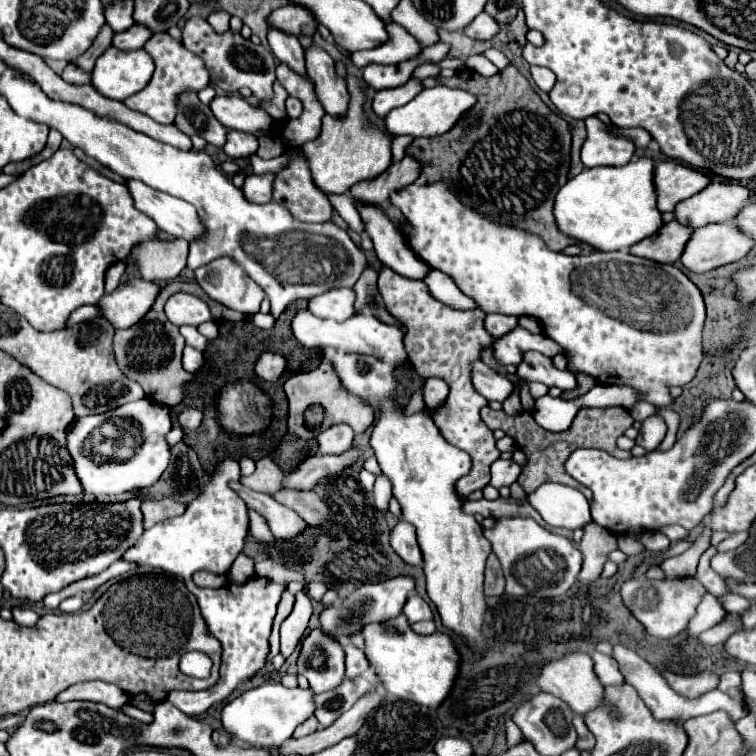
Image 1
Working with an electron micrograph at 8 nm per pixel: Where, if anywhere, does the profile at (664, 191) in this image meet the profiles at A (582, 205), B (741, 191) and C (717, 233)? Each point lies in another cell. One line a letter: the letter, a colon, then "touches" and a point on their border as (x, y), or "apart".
A: touches (656, 191)
B: touches (691, 195)
C: apart

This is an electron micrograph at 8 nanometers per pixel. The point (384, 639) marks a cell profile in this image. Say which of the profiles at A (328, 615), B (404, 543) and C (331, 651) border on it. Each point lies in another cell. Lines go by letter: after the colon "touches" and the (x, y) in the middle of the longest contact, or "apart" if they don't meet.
A: touches (379, 623)
B: apart
C: apart

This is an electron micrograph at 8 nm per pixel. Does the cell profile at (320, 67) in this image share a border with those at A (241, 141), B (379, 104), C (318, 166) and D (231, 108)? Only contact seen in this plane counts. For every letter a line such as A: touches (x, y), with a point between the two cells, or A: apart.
A: apart
B: apart
C: touches (348, 92)
D: apart

